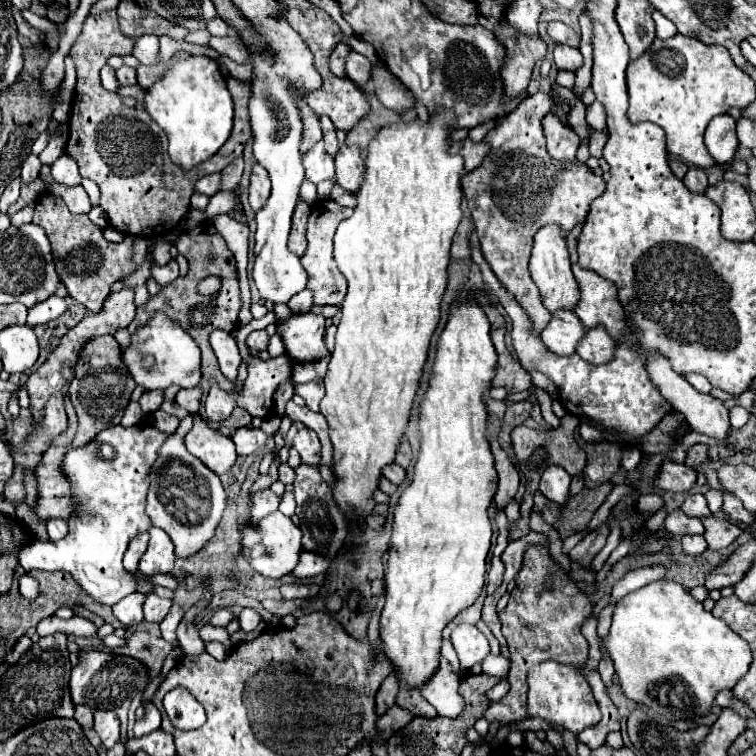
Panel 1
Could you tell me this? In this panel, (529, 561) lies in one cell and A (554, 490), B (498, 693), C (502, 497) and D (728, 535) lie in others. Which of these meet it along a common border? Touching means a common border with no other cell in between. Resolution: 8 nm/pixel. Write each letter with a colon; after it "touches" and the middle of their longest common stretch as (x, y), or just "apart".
A: apart
B: touches (506, 692)
C: apart
D: apart

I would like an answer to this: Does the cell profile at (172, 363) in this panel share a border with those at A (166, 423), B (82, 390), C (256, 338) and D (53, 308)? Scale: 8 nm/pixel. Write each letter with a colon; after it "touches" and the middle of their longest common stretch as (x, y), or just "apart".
A: apart
B: touches (128, 368)
C: apart
D: apart

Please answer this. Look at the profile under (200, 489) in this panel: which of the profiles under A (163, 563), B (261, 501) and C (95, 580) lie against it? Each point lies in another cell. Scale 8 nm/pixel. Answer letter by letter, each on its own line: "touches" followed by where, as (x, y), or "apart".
A: touches (168, 537)
B: apart
C: touches (149, 482)

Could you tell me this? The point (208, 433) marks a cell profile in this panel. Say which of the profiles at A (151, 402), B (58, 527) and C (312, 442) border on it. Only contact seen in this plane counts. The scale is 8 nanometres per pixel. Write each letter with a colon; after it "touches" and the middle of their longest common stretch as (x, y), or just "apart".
A: apart
B: apart
C: apart

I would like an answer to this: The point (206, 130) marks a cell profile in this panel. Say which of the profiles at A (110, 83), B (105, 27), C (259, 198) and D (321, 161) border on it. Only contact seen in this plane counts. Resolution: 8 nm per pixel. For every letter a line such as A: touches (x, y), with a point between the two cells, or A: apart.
A: apart
B: touches (167, 137)
C: apart
D: apart

